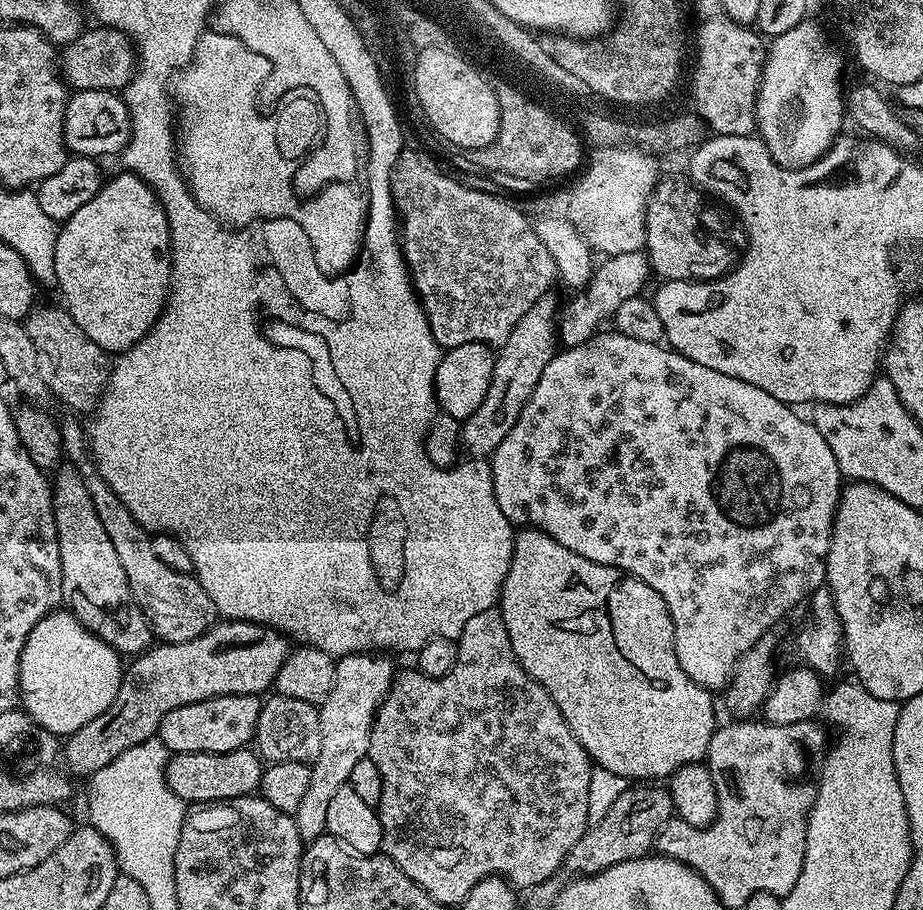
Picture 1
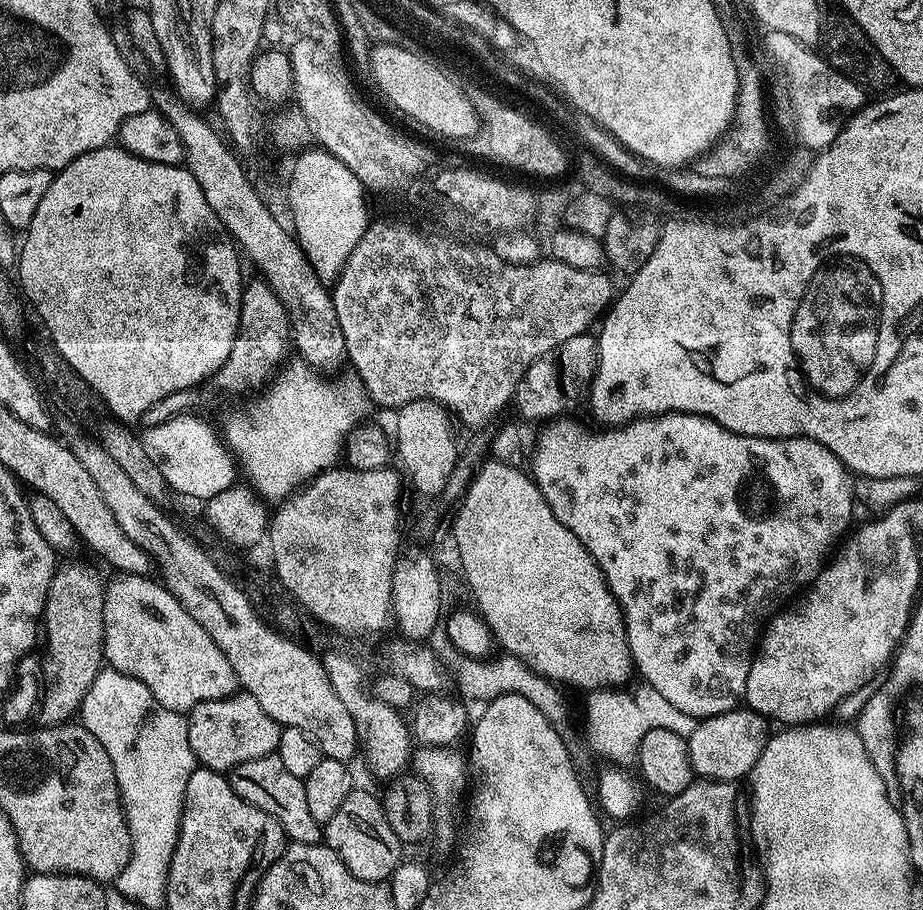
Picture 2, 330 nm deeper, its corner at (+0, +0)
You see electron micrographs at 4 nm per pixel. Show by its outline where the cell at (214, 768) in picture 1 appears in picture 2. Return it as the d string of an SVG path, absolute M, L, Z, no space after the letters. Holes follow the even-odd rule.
M265 754L262 758L241 760L237 768L231 769L232 788L246 802L258 806L258 810L268 812L284 828L284 835L297 844L318 844L322 840L322 826L310 814L306 802L306 790L301 777L290 774L282 766L279 756Z

